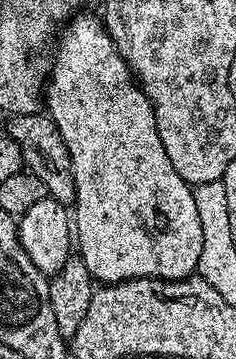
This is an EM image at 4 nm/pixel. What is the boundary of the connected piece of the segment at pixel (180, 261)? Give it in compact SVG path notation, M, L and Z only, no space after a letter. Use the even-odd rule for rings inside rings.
M97 17L70 18L66 32L62 36L62 47L54 58L54 71L50 74L50 87L44 90L44 106L50 119L56 124L60 136L70 153L74 165L76 180L76 200L72 207L72 226L76 231L76 250L84 260L95 283L109 284L127 282L133 278L163 278L165 282L176 282L179 278L189 278L198 269L200 260L200 244L204 244L204 236L200 233L200 216L196 212L196 200L190 185L172 168L172 160L168 160L168 152L164 152L164 144L160 144L160 132L156 132L156 116L148 96L130 73L130 65L120 56L116 44L111 40L110 33Z

